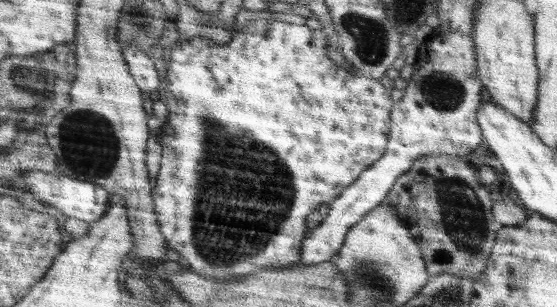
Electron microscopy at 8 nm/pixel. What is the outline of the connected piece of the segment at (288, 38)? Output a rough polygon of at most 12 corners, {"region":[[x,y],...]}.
{"region":[[319,27],[172,48],[154,180],[186,268],[300,265],[384,155]]}

